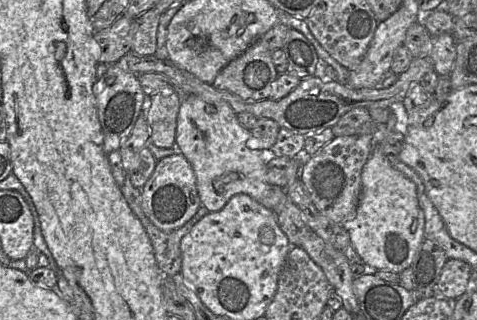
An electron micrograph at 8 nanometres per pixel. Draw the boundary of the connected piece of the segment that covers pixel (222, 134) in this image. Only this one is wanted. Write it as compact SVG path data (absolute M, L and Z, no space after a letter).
M190 94L181 101L176 131L176 143L181 153L187 158L196 175L196 184L201 205L209 212L220 211L232 196L246 193L266 208L274 211L285 190L266 182L266 163L261 158L260 149L254 149L251 131L241 125L237 113L225 101L204 100Z

